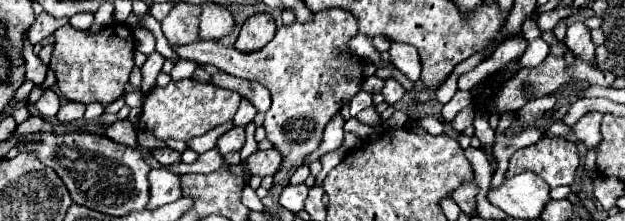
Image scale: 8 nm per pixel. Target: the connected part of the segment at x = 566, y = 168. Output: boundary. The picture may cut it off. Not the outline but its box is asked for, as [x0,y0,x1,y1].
[507,136,579,188]

